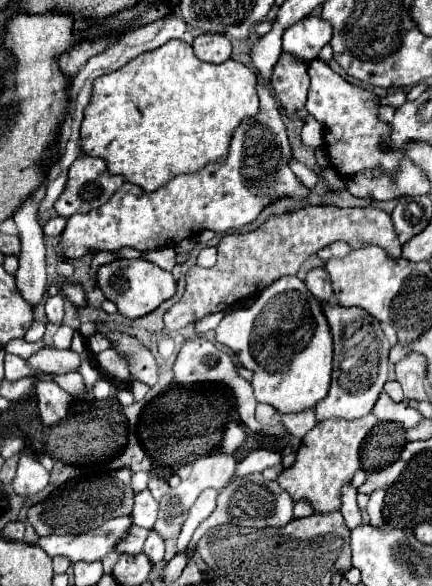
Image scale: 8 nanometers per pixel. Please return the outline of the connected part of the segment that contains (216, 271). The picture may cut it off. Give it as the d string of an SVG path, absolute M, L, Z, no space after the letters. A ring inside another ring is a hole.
M307 205L303 209L289 211L283 215L271 215L255 231L223 235L217 245L217 263L211 269L191 267L187 271L187 285L181 301L177 301L163 315L165 327L169 331L179 331L211 313L229 309L235 301L243 297L261 293L265 287L285 275L297 275L299 267L309 255L335 241L345 241L347 245L351 245L351 249L359 249L363 245L379 245L393 259L401 255L401 243L393 233L391 217L375 207L341 209L333 205Z

